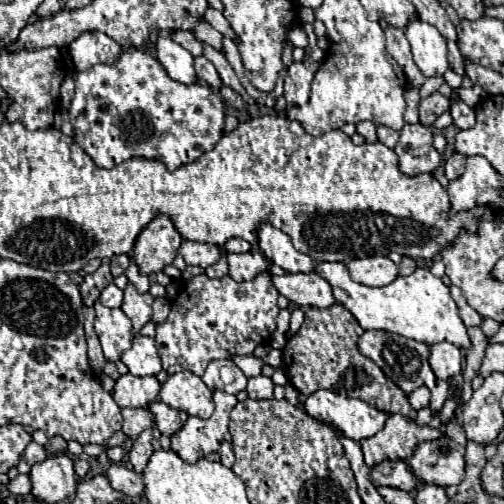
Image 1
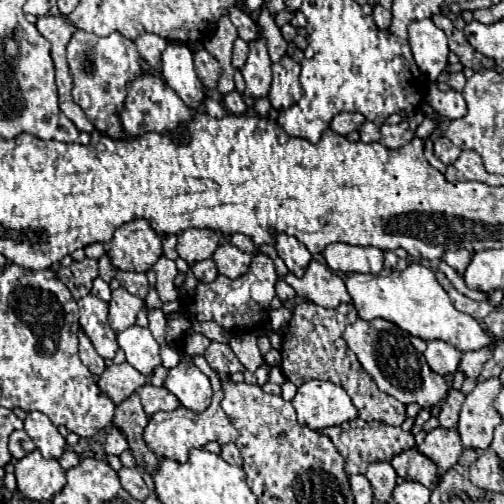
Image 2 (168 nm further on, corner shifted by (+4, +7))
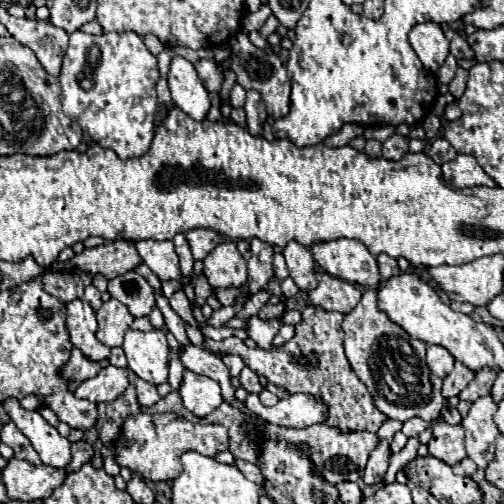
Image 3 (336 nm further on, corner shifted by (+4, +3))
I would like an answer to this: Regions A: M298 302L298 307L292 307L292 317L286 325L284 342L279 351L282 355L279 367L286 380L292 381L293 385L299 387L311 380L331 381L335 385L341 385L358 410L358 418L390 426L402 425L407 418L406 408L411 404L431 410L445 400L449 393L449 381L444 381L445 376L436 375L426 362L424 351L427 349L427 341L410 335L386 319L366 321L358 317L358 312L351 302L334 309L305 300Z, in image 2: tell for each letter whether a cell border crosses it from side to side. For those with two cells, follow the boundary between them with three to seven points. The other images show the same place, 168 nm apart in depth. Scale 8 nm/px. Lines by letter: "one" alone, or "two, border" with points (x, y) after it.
A: two, border (357, 316), (343, 330), (345, 343), (375, 384), (406, 406)

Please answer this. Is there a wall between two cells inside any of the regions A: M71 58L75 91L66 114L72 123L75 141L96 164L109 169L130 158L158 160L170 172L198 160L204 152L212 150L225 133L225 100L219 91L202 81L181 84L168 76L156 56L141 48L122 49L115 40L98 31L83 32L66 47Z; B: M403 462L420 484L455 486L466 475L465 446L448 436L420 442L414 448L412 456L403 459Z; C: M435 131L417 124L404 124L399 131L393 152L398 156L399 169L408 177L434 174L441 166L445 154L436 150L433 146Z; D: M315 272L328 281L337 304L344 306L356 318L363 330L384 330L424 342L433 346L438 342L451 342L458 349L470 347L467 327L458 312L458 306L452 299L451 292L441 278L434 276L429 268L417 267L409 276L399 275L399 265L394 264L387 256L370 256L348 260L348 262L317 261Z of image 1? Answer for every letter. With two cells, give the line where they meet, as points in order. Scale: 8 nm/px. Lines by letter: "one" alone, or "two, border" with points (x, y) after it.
A: two, border (123, 49), (111, 63), (100, 62), (83, 70), (73, 68)
B: one
C: one
D: two, border (345, 263), (351, 277), (365, 285), (386, 285), (398, 274)

